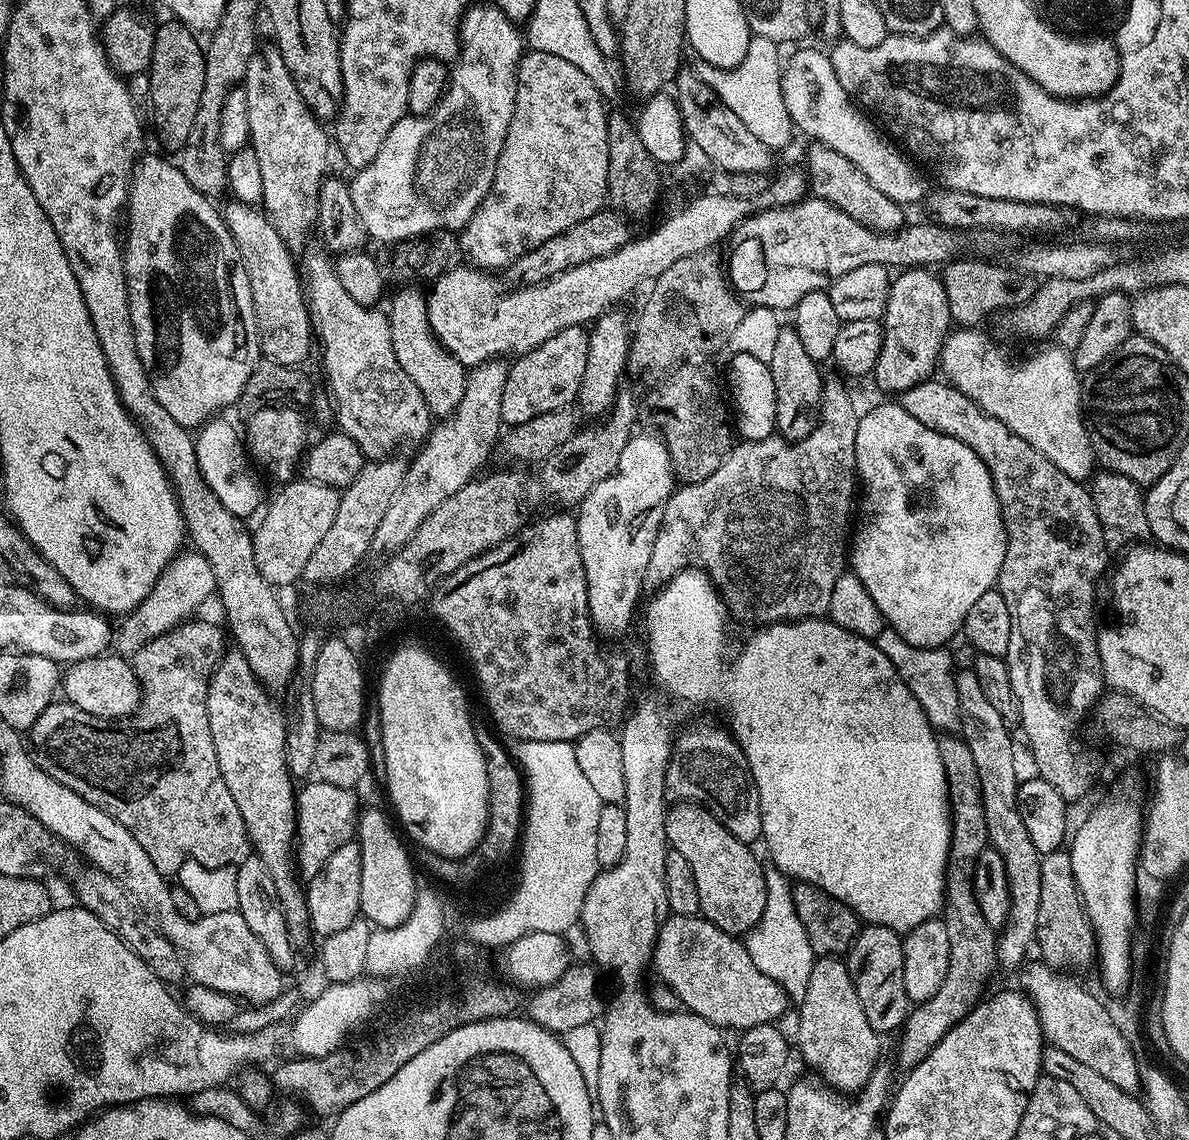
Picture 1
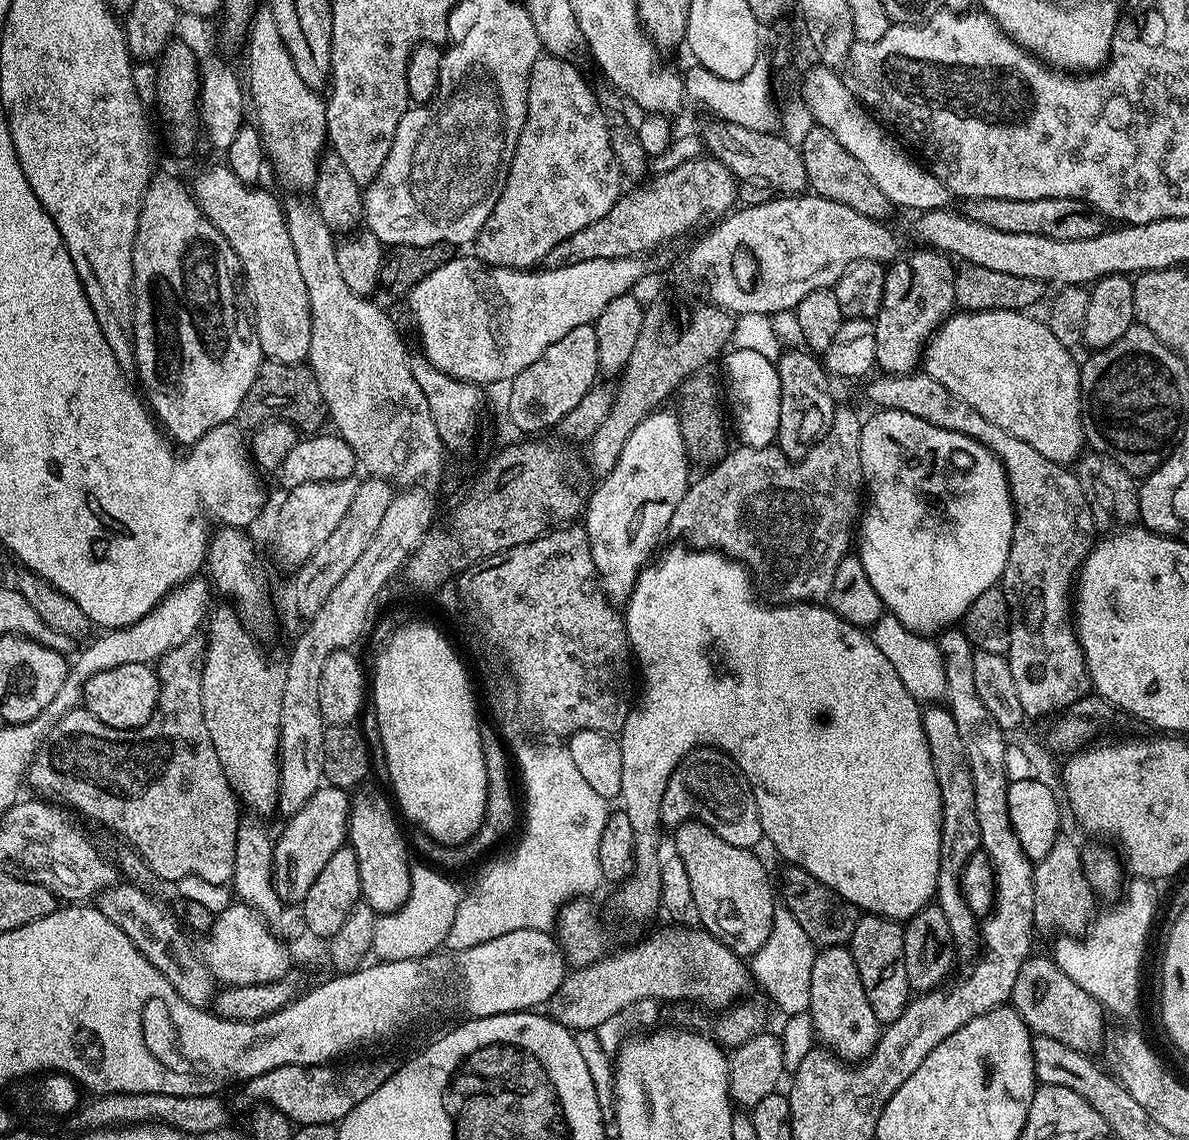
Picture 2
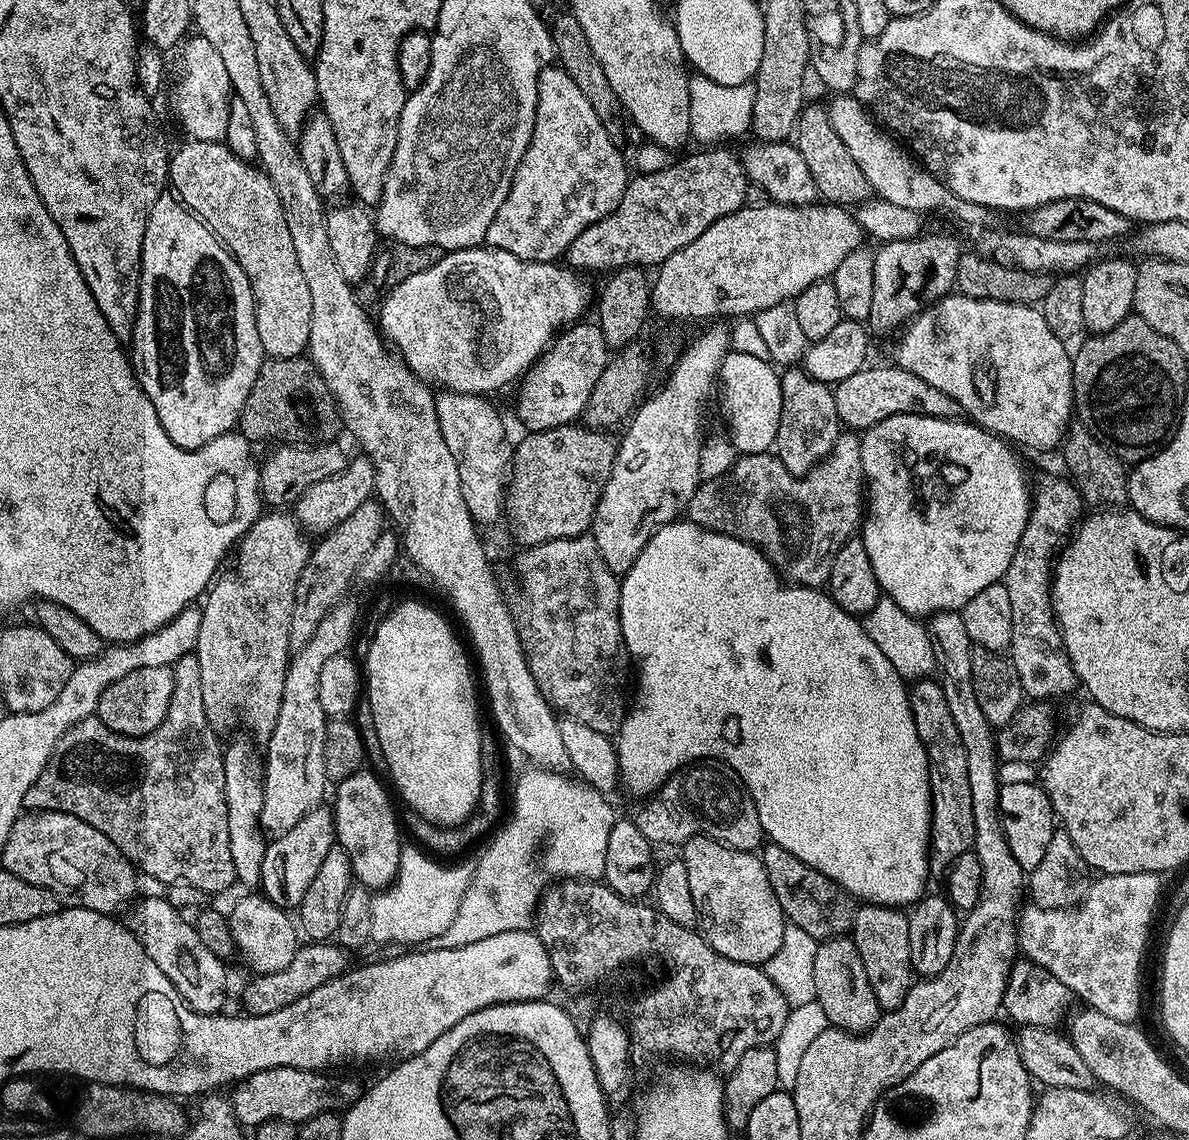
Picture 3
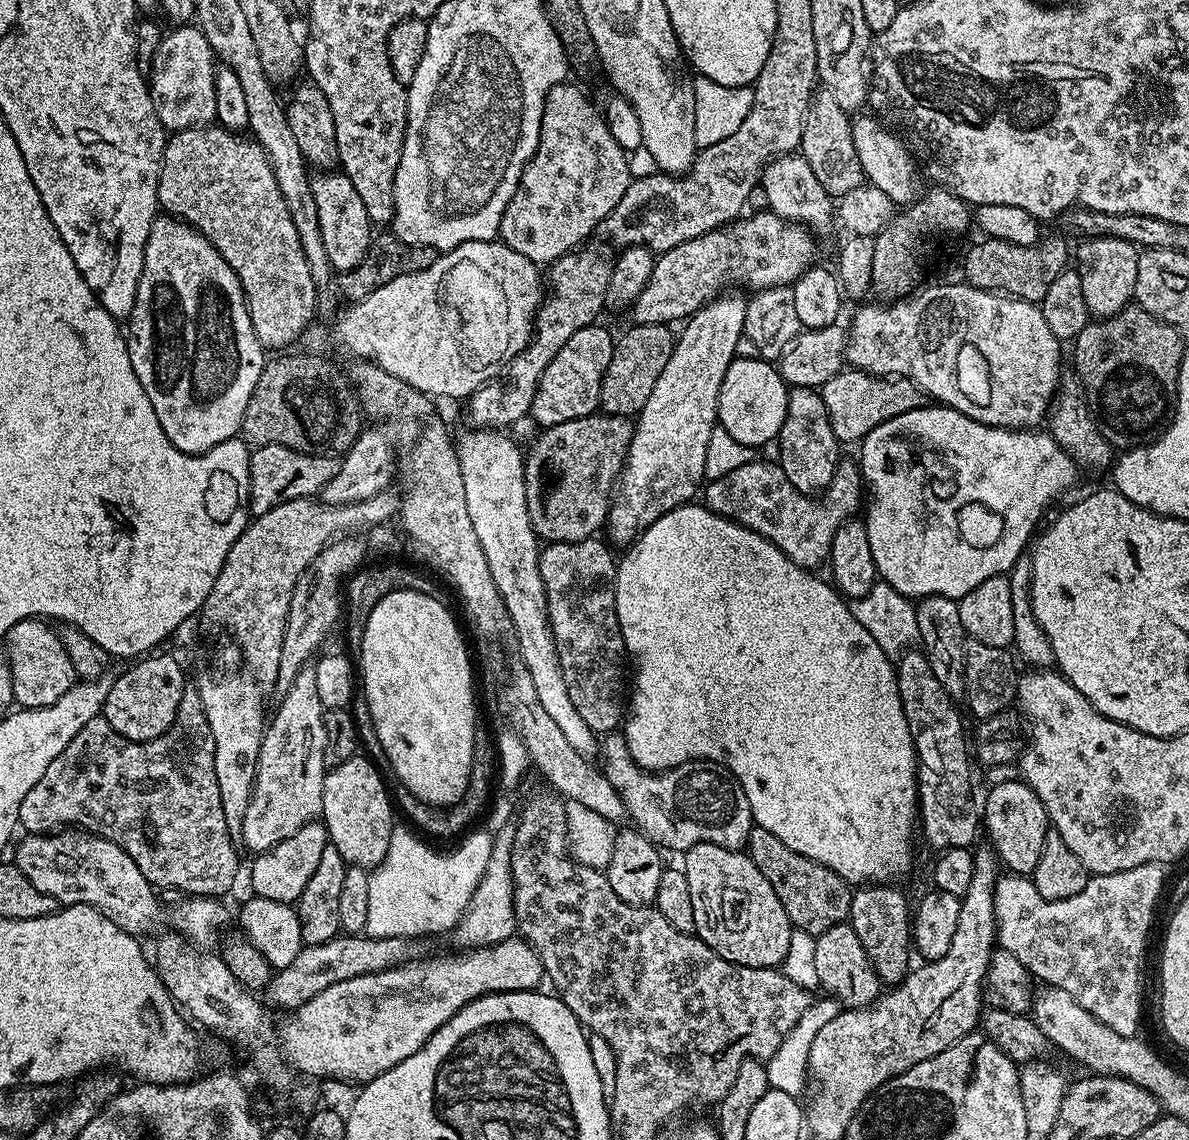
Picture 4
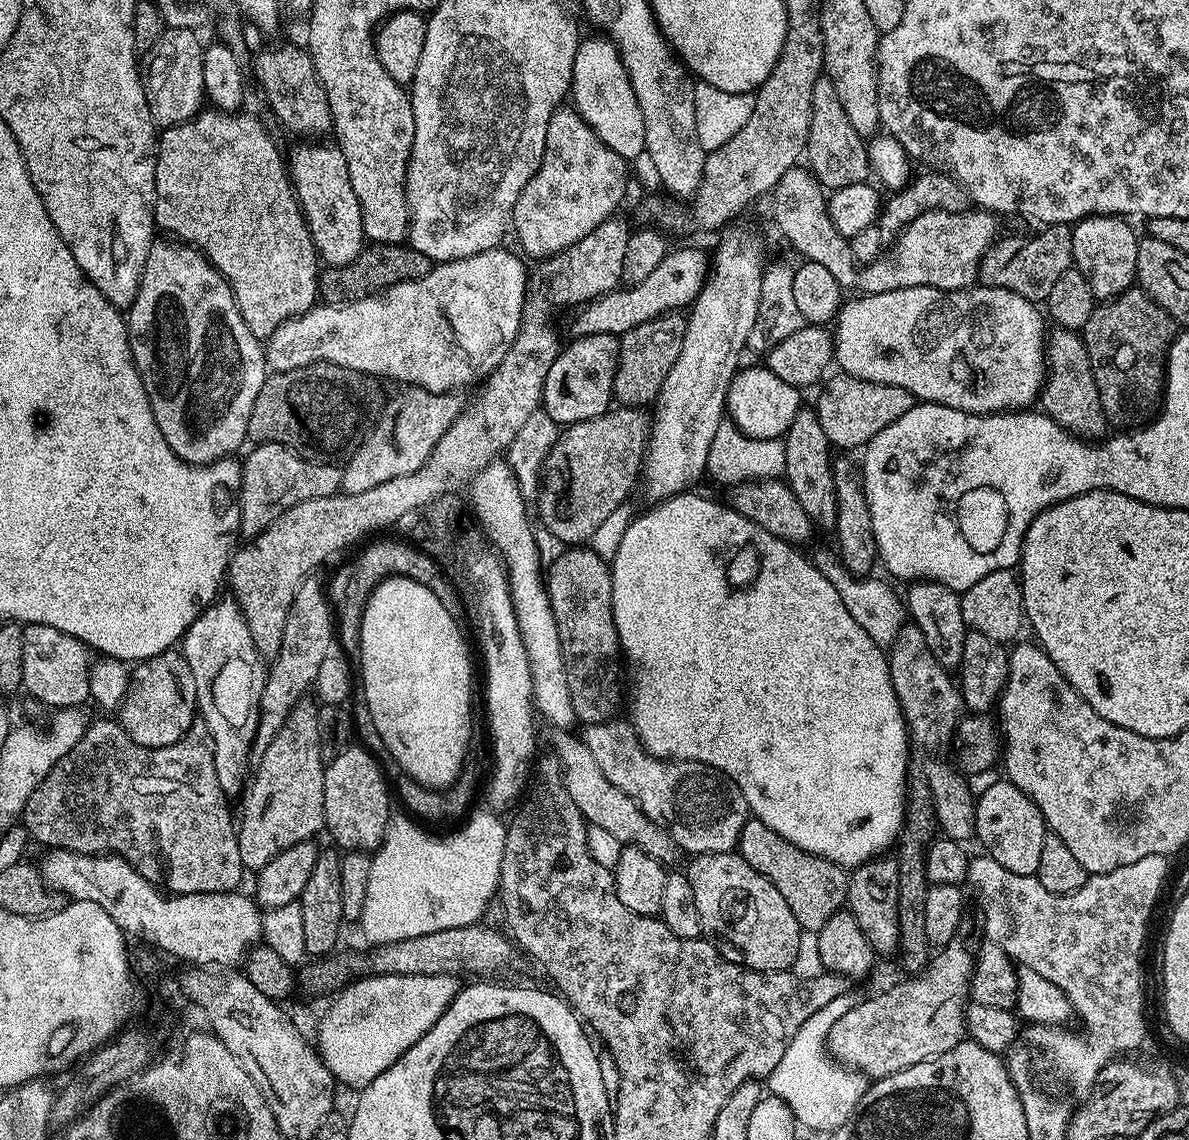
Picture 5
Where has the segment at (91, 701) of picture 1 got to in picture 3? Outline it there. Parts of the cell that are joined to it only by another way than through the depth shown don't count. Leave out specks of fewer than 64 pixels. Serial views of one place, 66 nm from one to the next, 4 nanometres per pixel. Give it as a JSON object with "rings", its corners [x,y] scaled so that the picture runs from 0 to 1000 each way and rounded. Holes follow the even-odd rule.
{"rings":[[[123,584],[106,591],[96,598],[84,610],[81,617],[81,628],[93,640],[103,646],[122,646],[126,644],[140,630],[143,612],[146,609],[146,591],[142,584]]]}

